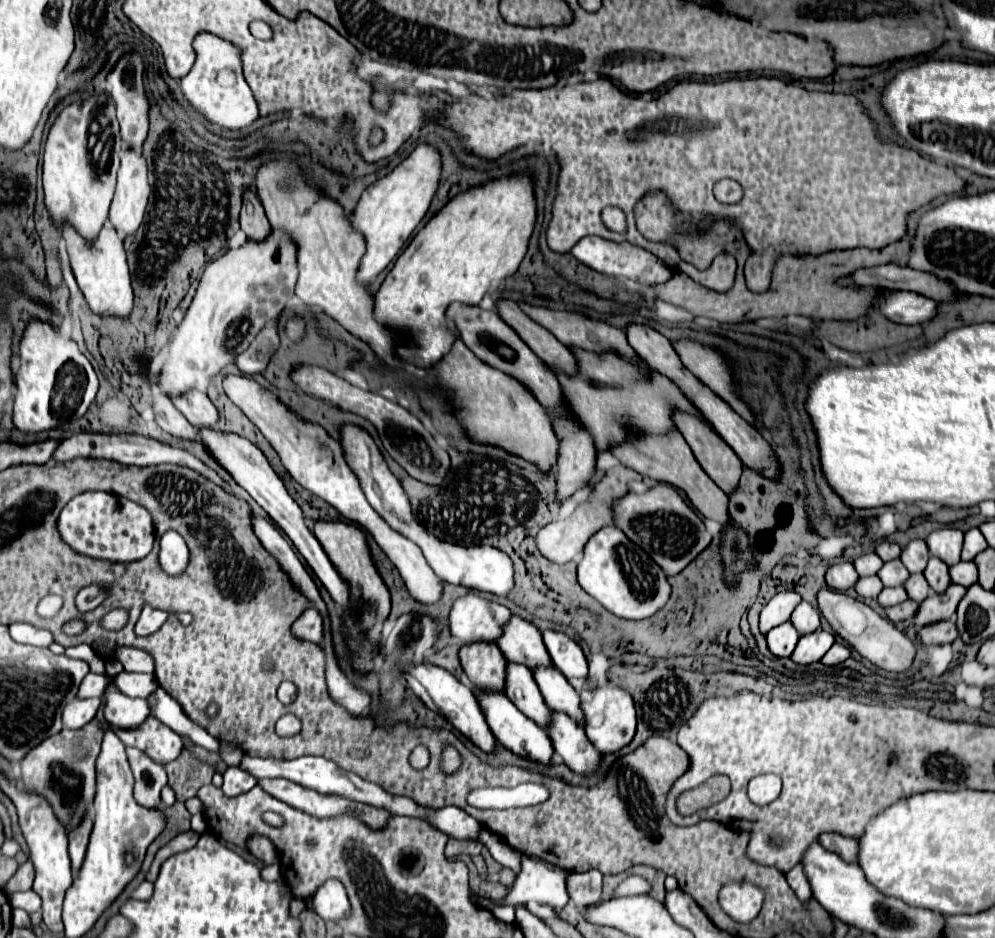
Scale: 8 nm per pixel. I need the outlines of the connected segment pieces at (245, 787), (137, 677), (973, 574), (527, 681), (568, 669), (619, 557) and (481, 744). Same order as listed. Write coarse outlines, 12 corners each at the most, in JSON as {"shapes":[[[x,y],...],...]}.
{"shapes":[[[240,768],[224,772],[222,790],[238,796],[252,790],[258,780]],[[120,672],[114,684],[128,696],[146,698],[160,684],[154,674]],[[958,562],[950,568],[954,584],[972,586],[978,582],[974,562]],[[508,662],[506,696],[540,728],[550,726],[534,676]],[[542,632],[554,666],[568,678],[586,678],[582,648],[564,632]],[[618,526],[588,540],[578,582],[608,612],[648,618],[662,568]],[[408,666],[408,688],[482,752],[496,750],[470,686],[444,668]]]}

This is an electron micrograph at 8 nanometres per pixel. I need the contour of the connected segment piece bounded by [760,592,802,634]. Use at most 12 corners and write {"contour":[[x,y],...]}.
{"contour":[[778,592],[760,614],[760,632],[790,620],[802,602],[796,592]]}

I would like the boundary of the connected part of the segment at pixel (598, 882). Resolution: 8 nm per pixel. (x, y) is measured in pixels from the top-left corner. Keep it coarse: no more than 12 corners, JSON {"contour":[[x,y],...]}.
{"contour":[[598,870],[566,876],[570,902],[586,908],[598,902]]}

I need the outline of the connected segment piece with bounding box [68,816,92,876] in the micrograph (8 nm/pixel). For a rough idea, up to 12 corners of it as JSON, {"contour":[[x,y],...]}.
{"contour":[[92,816],[68,834],[68,852],[74,876],[82,866]]}

